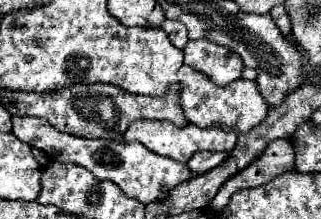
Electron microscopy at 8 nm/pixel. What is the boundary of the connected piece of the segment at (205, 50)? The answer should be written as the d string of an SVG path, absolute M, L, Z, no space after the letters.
M207 39L189 41L183 49L185 65L209 77L215 85L223 87L241 77L243 61L227 47L211 43Z

